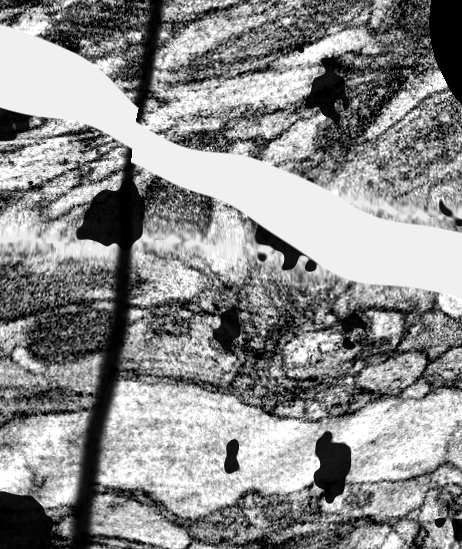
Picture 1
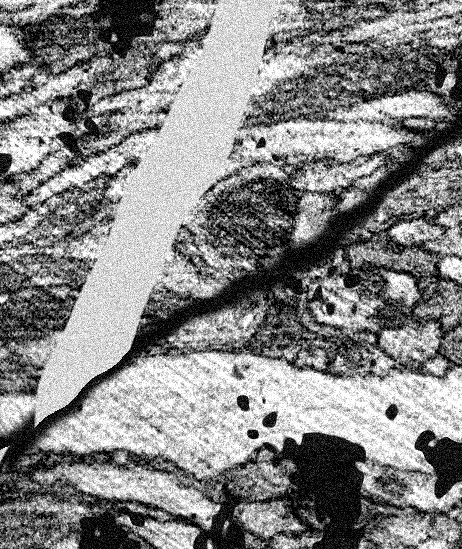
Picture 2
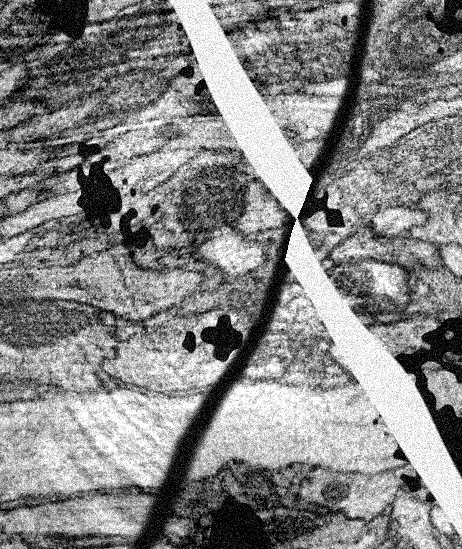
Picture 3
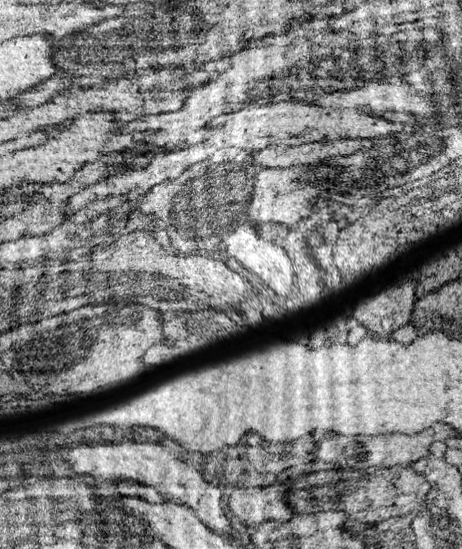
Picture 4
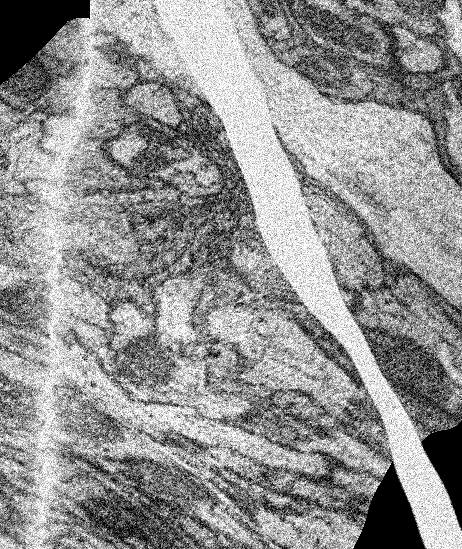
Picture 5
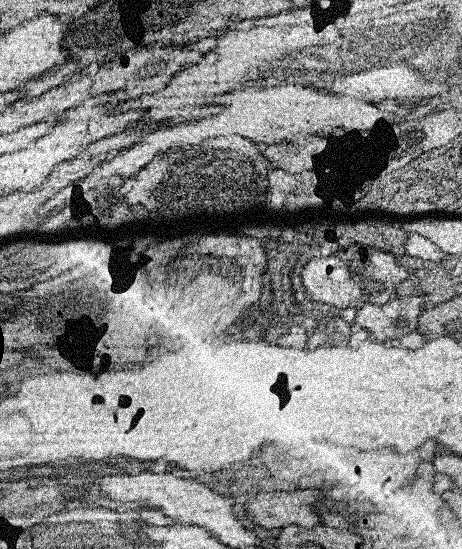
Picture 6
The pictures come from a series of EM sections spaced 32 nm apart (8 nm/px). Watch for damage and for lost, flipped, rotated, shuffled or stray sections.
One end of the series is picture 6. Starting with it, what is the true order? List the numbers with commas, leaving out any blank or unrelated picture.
6, 4, 2, 1, 3, 5

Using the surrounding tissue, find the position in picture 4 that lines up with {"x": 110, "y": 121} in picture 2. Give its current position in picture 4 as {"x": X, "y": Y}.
{"x": 139, "y": 142}

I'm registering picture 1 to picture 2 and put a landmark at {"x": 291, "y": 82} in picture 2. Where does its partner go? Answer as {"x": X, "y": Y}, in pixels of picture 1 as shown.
{"x": 246, "y": 38}

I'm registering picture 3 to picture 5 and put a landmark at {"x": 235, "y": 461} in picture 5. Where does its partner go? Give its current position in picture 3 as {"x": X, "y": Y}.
{"x": 67, "y": 183}

